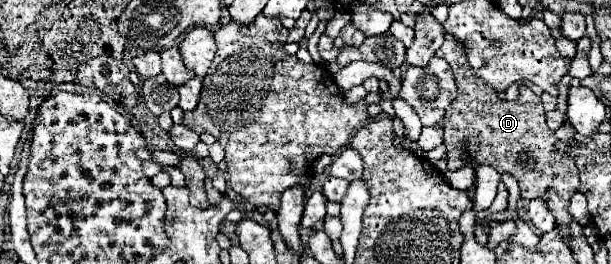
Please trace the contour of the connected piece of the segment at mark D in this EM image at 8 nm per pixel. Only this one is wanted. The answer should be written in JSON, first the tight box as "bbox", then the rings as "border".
{"bbox":[436,34,578,242],"border":[[[446,34],[446,40],[438,48],[436,56],[444,58],[450,64],[458,86],[458,96],[442,118],[442,144],[446,146],[448,170],[460,170],[464,166],[476,168],[480,164],[486,164],[496,168],[500,174],[512,174],[518,180],[522,198],[532,200],[536,196],[544,196],[544,200],[548,200],[548,208],[552,208],[556,224],[562,228],[560,234],[564,234],[568,242],[568,200],[578,190],[578,168],[572,156],[556,152],[556,136],[546,126],[540,96],[522,86],[520,98],[516,102],[500,100],[496,92],[488,84],[484,84],[484,80],[470,72],[464,46],[460,46],[454,36]]]}

